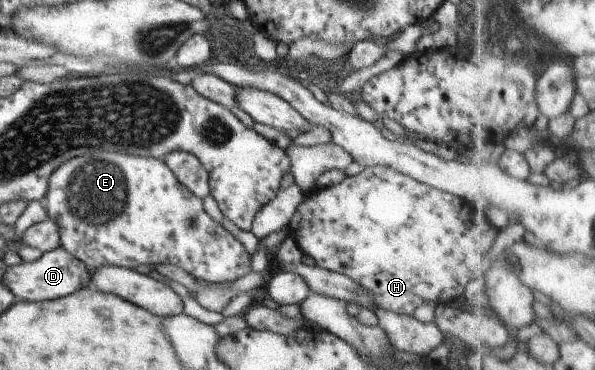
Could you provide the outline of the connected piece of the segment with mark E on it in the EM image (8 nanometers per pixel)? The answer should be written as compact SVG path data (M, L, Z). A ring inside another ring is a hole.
M101 149L95 151L95 153L89 152L89 155L84 154L73 157L57 166L47 177L47 190L44 198L44 211L47 219L53 219L58 228L58 246L74 259L81 261L88 270L92 271L94 268L104 264L130 269L139 267L139 265L153 265L157 267L162 264L170 264L191 275L195 280L198 279L207 282L207 284L231 282L245 276L250 271L251 257L246 253L241 243L231 233L225 231L221 224L216 223L206 215L202 207L202 201L195 198L183 185L180 185L160 159L118 152L109 153L109 151L101 151Z

